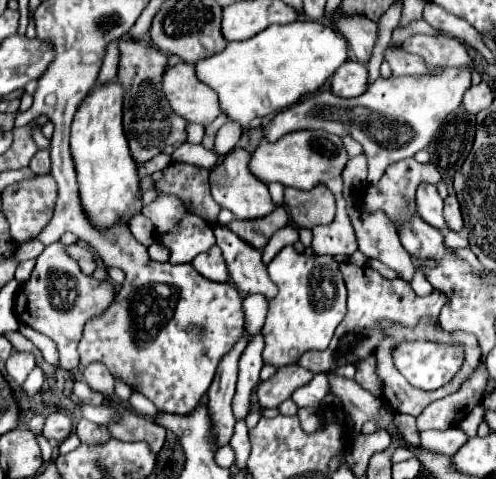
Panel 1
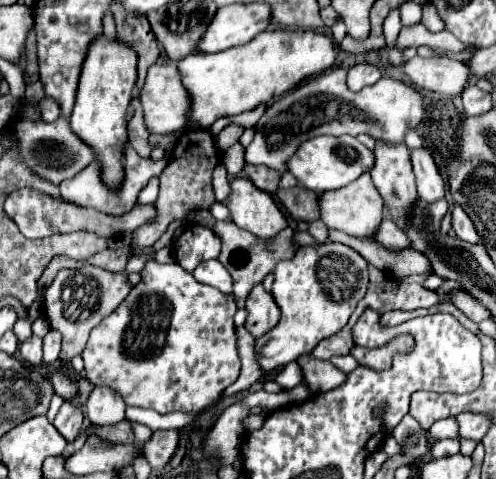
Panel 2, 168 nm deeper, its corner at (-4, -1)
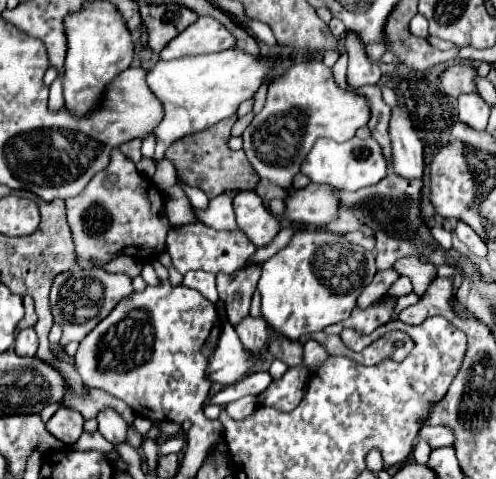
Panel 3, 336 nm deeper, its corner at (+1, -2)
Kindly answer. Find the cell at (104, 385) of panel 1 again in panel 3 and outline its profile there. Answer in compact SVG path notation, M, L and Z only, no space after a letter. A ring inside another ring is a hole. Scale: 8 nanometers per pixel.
M103 409L97 415L99 421L99 433L113 445L125 443L127 441L127 423L123 421L123 417L119 413L115 413L113 409Z

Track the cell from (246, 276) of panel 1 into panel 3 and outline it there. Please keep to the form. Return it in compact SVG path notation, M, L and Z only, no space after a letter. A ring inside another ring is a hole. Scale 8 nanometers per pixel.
M245 317L237 327L235 327L243 347L247 347L247 351L251 351L253 355L259 355L259 351L267 345L267 337L269 337L269 329L267 323L261 317Z

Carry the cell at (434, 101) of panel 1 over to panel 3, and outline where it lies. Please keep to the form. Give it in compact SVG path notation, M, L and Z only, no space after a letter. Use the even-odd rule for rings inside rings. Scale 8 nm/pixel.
M321 61L295 63L269 85L263 111L255 115L243 133L243 151L261 179L291 189L293 177L299 173L303 159L319 137L349 141L359 127L367 125L367 121L367 101L351 91L341 91L333 81L329 67Z

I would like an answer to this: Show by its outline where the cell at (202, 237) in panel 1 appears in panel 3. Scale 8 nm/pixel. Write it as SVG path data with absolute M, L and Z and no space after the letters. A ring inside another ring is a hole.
M187 223L173 227L167 235L167 253L171 255L173 267L179 273L187 271L209 271L209 273L233 273L235 269L243 267L247 259L255 253L255 247L241 231L215 231L203 223Z

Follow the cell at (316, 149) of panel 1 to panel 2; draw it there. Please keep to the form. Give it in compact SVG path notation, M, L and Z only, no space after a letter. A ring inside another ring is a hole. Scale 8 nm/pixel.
M316 136L308 142L302 142L292 158L288 158L288 172L294 174L298 186L314 192L338 190L352 180L356 180L362 172L370 170L374 164L374 154L360 144L354 136Z

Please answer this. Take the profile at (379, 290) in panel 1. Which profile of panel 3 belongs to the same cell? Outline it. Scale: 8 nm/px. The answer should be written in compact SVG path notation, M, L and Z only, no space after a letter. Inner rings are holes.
M387 299L387 301L381 301L381 303L373 303L367 309L357 309L355 307L349 319L327 327L325 333L339 335L343 329L355 329L355 331L361 331L361 333L369 335L377 327L381 327L381 325L385 325L389 321L389 317L393 313L393 307L395 307L395 299Z

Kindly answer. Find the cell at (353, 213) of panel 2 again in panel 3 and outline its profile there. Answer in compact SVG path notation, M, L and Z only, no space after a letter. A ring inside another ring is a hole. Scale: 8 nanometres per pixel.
M309 183L303 189L289 191L285 199L285 213L287 221L323 227L337 217L339 201L335 199L335 189L327 185Z

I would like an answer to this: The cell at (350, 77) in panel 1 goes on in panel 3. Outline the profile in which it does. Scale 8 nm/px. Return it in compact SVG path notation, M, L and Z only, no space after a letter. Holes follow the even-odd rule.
M347 33L345 51L349 55L349 73L347 83L349 87L363 87L363 85L375 85L381 79L381 69L375 61L371 61L365 55L363 43L357 35Z

